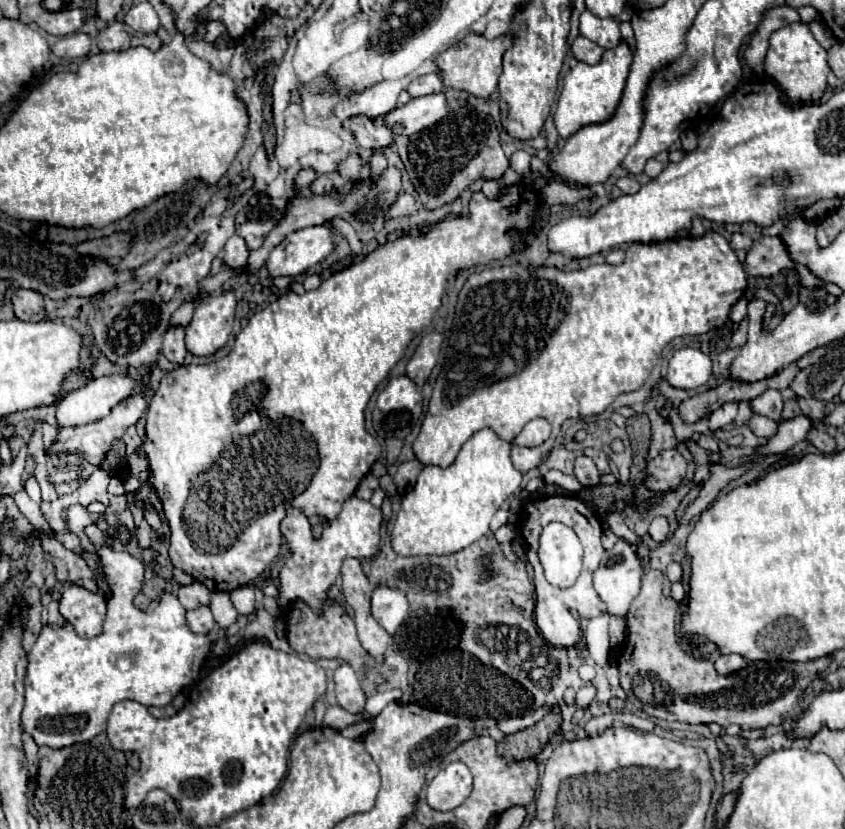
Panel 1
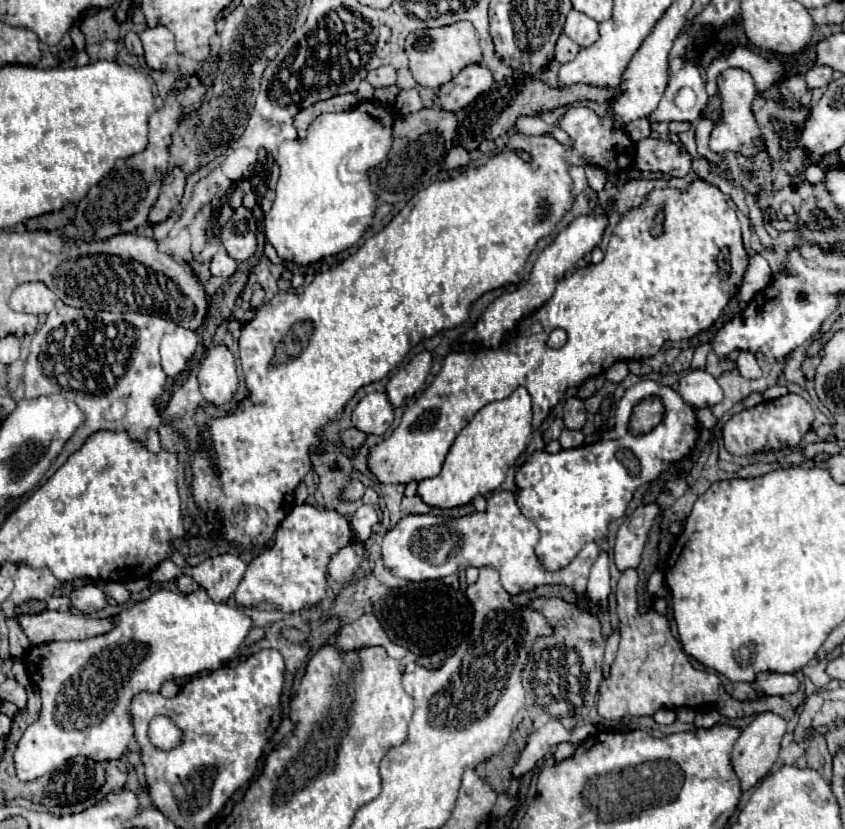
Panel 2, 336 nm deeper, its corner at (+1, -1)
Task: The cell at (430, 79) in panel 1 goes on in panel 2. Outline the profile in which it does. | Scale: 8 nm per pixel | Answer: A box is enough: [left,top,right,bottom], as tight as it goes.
[366,65,398,87]

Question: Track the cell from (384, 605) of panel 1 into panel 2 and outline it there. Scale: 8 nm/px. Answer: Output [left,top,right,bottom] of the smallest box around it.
[382,491,600,597]

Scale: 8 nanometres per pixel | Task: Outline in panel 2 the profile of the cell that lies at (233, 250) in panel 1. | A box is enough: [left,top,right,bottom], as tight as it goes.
[210,249,236,277]

